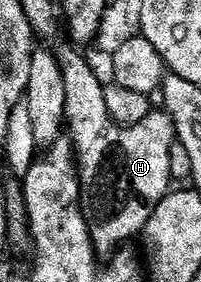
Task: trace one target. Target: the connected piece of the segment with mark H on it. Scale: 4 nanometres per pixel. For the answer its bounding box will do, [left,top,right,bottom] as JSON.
[53,41,176,257]

